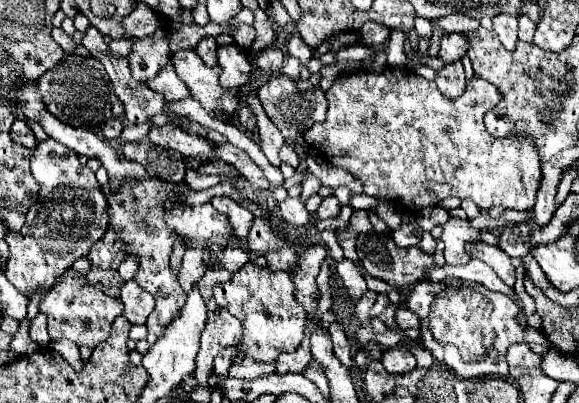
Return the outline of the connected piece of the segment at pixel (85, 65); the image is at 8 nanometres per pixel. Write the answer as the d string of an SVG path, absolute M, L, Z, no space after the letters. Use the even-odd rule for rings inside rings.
M64 55L62 61L58 61L58 65L50 71L46 71L40 79L38 79L38 87L42 91L44 103L48 107L48 111L52 115L56 115L60 121L66 121L68 125L80 125L86 127L86 123L92 125L102 125L104 119L112 119L112 117L122 117L124 115L124 105L120 103L120 99L116 97L110 79L106 77L104 65L90 57L90 59L82 59L76 55ZM74 89L82 89L82 97L80 97L80 107L74 107Z

